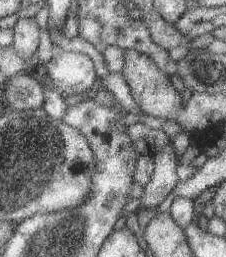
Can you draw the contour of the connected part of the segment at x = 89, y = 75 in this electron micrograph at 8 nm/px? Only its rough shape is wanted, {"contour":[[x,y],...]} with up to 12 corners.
{"contour":[[57,49],[43,68],[64,97],[90,91],[92,58]]}

